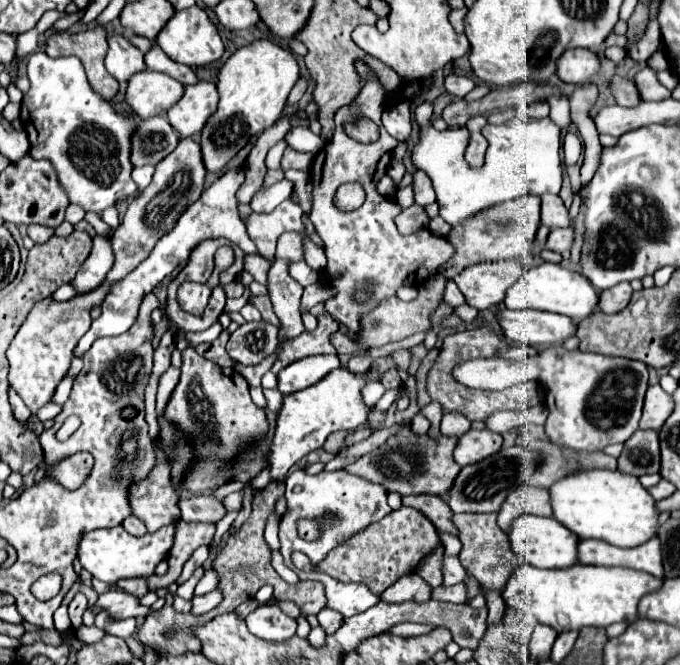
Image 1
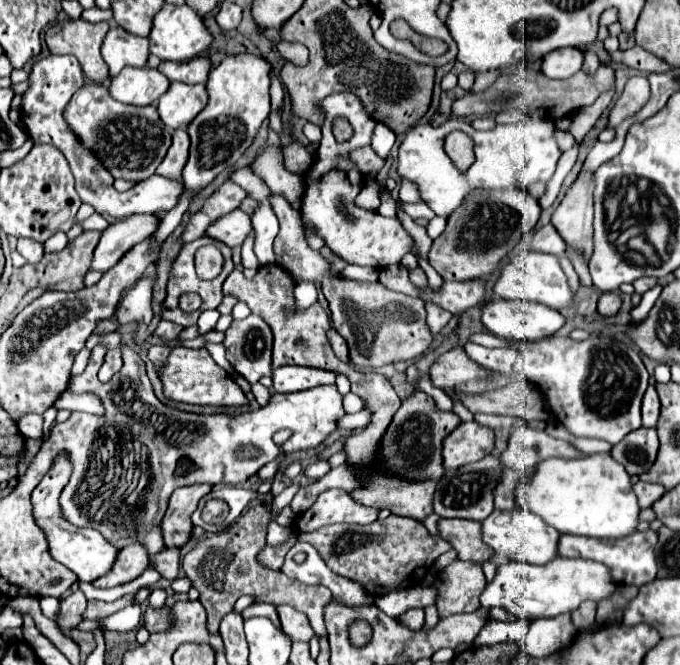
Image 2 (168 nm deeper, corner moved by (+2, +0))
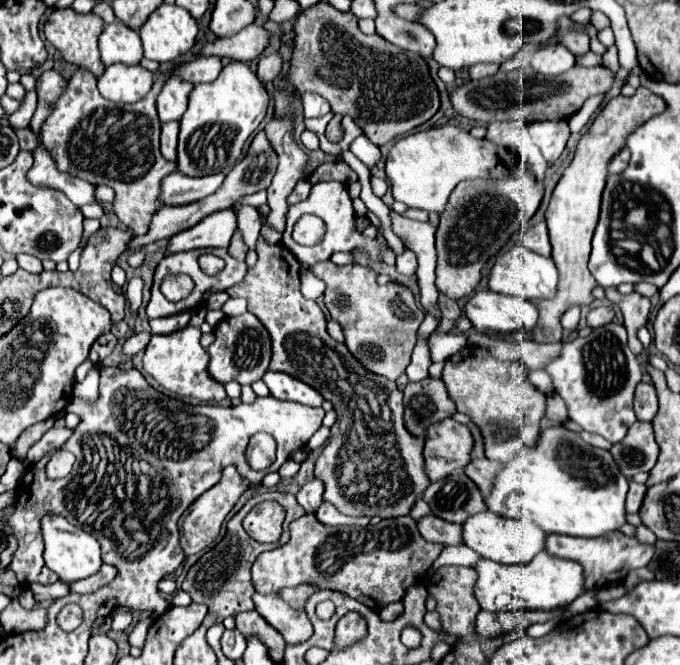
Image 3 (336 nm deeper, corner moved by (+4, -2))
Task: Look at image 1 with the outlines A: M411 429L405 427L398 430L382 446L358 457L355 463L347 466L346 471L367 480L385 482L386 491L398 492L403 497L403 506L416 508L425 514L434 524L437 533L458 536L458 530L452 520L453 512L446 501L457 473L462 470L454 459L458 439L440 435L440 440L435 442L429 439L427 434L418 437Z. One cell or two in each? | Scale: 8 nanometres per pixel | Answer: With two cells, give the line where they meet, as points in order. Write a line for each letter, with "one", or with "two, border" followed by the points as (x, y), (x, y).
A: two, border (403, 497), (409, 494), (435, 494), (445, 499)

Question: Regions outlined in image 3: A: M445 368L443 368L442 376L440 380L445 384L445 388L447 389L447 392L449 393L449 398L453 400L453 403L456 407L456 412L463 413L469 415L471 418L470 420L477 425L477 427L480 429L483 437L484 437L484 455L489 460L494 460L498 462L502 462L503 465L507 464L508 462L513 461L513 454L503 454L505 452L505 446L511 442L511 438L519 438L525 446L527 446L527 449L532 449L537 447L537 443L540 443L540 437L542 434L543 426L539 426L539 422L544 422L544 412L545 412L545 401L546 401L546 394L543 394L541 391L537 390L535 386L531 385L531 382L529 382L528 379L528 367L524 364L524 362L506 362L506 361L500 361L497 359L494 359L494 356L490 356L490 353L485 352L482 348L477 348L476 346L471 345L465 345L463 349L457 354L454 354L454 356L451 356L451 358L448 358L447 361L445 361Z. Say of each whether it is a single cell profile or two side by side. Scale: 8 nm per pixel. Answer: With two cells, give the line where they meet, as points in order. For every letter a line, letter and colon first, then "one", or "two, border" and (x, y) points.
A: one

